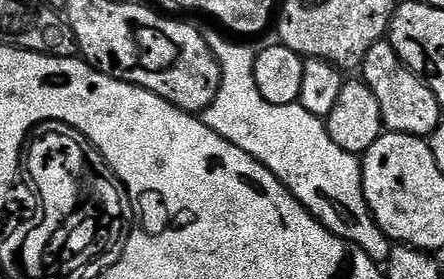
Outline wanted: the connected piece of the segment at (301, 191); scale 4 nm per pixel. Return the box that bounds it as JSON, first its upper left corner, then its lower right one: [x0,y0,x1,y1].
[203,33,391,262]

